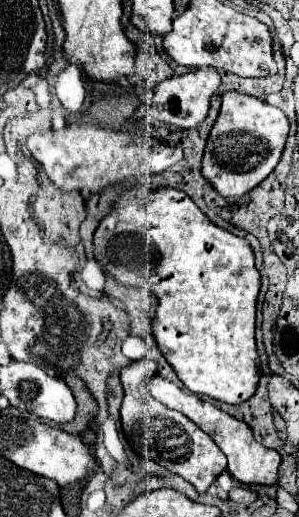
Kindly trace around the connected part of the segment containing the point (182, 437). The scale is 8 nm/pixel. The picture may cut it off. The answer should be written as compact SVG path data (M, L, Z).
M142 358L120 372L120 380L124 386L120 416L126 440L136 454L150 458L166 470L186 478L198 492L206 492L210 484L214 484L216 478L226 470L226 456L214 444L214 440L204 434L190 418L166 408L148 392L148 380L156 374L156 370L158 366L154 360Z

